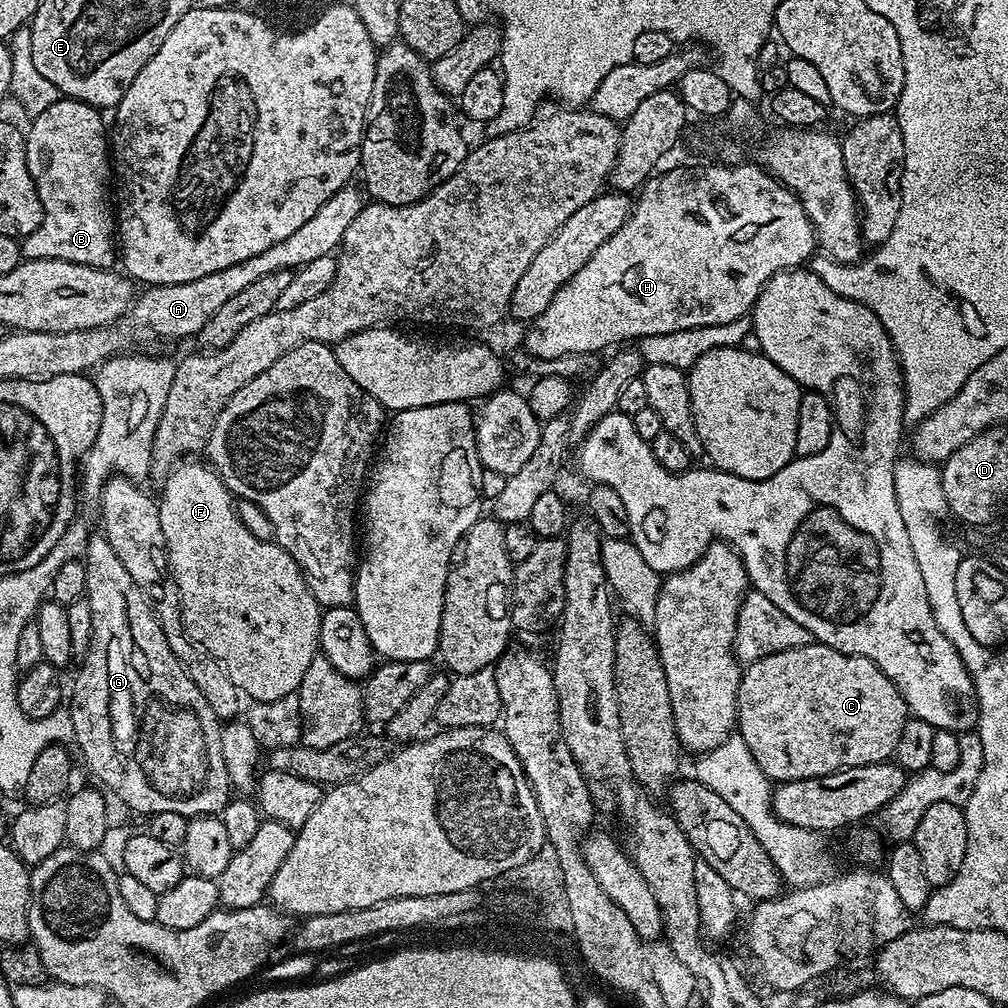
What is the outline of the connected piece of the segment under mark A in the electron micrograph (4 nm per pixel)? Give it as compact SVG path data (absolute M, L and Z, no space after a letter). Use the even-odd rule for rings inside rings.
M349 186L338 190L308 219L303 226L298 226L290 238L282 238L282 242L274 242L270 250L262 250L262 254L254 254L254 258L246 258L246 262L238 262L238 266L228 266L226 270L218 270L215 274L206 274L206 278L194 278L194 282L178 282L177 284L153 284L143 289L144 293L133 299L126 320L144 332L153 332L156 336L169 336L172 340L180 340L183 336L195 337L238 294L245 286L258 282L258 278L266 278L266 274L287 272L306 266L306 262L314 262L323 256L333 255L344 240L347 228L354 218L363 210L366 196L359 187Z

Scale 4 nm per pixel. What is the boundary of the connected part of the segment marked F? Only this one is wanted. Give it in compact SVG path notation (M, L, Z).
M188 458L177 463L163 477L163 480L165 479L164 489L161 490L160 496L158 495L164 545L168 551L168 565L180 595L180 617L184 623L184 632L198 647L203 648L205 652L209 652L220 663L226 670L226 674L230 674L230 682L234 682L234 686L239 688L249 701L274 702L278 698L286 698L299 693L302 674L306 674L310 662L320 652L321 606L314 598L312 591L308 589L308 583L304 581L304 573L296 565L291 554L272 540L254 538L254 534L250 534L250 530L246 530L246 526L242 526L242 518L238 518L236 513L236 500L232 493L228 491L228 487L222 482L220 475L207 463L201 462L199 464L196 460L199 459Z

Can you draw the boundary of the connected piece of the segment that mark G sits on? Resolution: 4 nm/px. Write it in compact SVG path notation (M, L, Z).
M102 534L89 535L88 545L83 555L83 566L85 568L85 593L90 606L90 618L94 618L94 630L90 638L88 652L79 661L80 669L76 672L76 681L72 684L72 732L76 735L76 744L88 763L88 768L101 780L99 783L112 791L111 795L128 807L133 813L144 812L151 814L162 810L174 810L174 814L182 814L189 818L198 816L215 816L228 805L230 799L230 785L226 774L226 762L222 762L222 742L220 741L220 729L222 721L216 717L214 710L210 710L210 702L190 682L186 670L174 658L174 650L170 650L170 642L166 642L166 634L162 634L162 626L157 620L153 605L147 596L140 591L140 587L130 578L126 566L114 554L114 546Z

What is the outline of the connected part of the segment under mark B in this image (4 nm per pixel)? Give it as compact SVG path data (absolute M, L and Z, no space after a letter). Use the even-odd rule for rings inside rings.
M61 98L56 100L50 106L46 106L46 110L42 110L38 115L31 117L32 125L26 128L26 166L30 170L30 178L36 184L36 193L44 206L44 217L38 226L38 230L31 232L29 236L23 237L22 240L22 256L24 260L65 260L66 262L74 262L75 264L91 264L93 266L112 266L118 260L118 244L114 239L114 233L117 231L118 225L114 215L114 204L110 199L110 136L104 132L104 120L101 109L95 108L92 104L87 104L81 100L70 100Z

